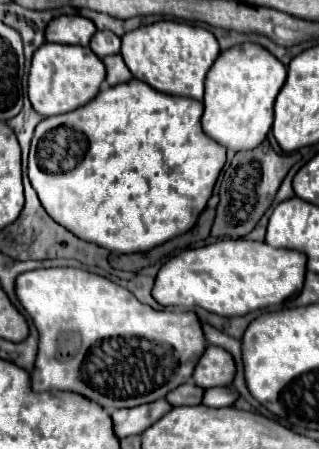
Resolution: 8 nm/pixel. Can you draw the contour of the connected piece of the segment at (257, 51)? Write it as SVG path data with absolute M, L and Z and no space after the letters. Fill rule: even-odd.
M238 44L232 50L220 52L216 58L214 66L210 68L206 76L206 90L204 90L204 114L202 114L202 130L222 144L228 150L252 150L264 142L272 128L272 118L274 118L274 100L284 86L286 80L286 68L284 64L272 56L268 50L264 50L258 44Z

